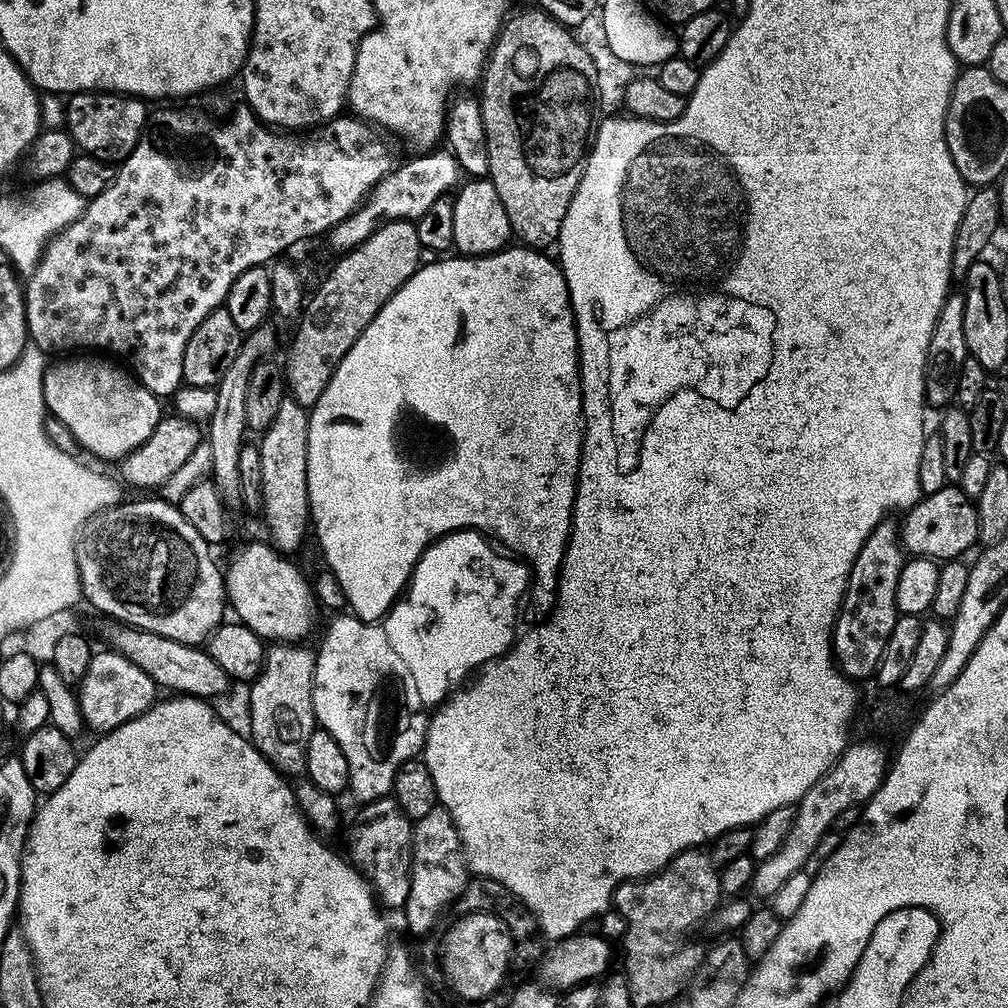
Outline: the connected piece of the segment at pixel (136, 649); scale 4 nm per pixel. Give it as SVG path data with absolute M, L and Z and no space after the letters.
M109 623L108 640L111 651L122 654L134 662L134 666L142 666L146 674L161 689L169 688L172 694L183 694L185 696L199 696L201 698L213 698L220 696L230 685L230 678L218 662L209 656L203 647L186 645L182 642L172 641L163 637L162 634L147 632L145 629L134 628L126 623Z

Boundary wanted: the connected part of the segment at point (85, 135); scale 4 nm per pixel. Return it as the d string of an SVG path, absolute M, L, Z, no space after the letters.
M74 92L67 97L66 103L66 127L77 149L85 156L93 156L113 166L123 162L134 150L150 115L149 105L141 97L118 92Z

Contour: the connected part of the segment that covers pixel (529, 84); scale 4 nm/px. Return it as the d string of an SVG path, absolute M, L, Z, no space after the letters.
M533 6L524 8L520 16L509 15L500 26L500 32L488 51L488 61L484 64L484 74L480 77L478 85L478 99L482 110L482 122L486 130L486 154L490 154L490 166L487 179L492 181L494 190L498 190L498 198L502 198L502 206L506 206L506 218L510 218L512 235L521 245L537 250L547 249L547 244L555 245L560 238L562 222L566 218L566 210L570 210L570 202L574 198L574 190L578 190L578 182L584 173L584 165L590 151L590 141L594 136L594 120L592 124L592 108L597 103L594 81L596 79L593 54L587 52L565 25L547 15L543 8Z

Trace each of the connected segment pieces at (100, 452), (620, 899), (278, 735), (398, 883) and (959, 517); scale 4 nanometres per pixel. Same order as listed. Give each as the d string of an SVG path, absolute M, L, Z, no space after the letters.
M76 354L71 358L57 360L60 360L57 364L49 363L44 370L44 403L51 415L62 418L62 422L66 422L70 430L74 430L74 438L78 438L85 453L93 452L104 460L119 462L138 446L142 446L146 438L150 438L162 418L161 401L149 388L144 387L135 375L129 374L119 363L96 354Z
M703 847L688 848L675 856L664 871L643 880L627 880L617 888L614 908L628 923L622 947L628 954L626 978L632 985L633 997L668 1004L689 991L706 959L706 948L692 935L717 915L721 903L718 865L711 851Z
M272 642L267 645L264 665L248 692L247 735L252 745L271 762L272 767L285 778L300 778L305 775L306 746L310 746L310 734L318 727L314 714L314 670L316 652L307 648L304 642Z
M390 796L378 800L371 800L365 805L362 818L363 824L359 826L352 844L351 859L358 868L367 876L373 887L379 903L385 908L403 909L406 899L410 894L410 878L413 874L413 834L415 825L407 815L397 806L396 800Z
M943 486L925 495L903 513L904 524L899 525L900 543L909 557L925 556L943 562L961 559L972 547L977 547L976 505L958 486Z

